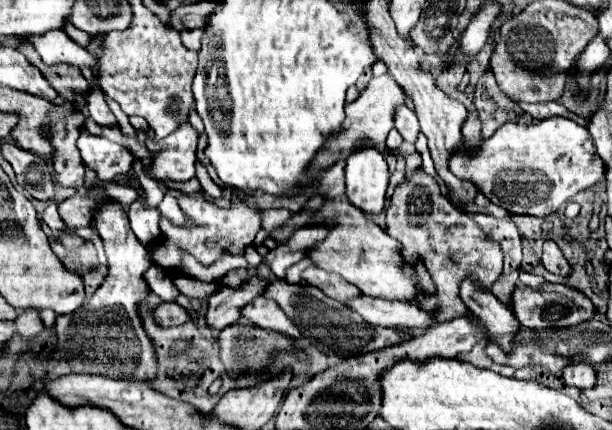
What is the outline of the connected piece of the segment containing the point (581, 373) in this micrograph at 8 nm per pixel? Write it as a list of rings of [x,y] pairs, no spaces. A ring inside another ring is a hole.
[[[578,363],[578,365],[568,365],[564,369],[564,381],[572,387],[578,387],[578,389],[590,389],[596,385],[596,373],[594,369],[590,367],[590,375],[584,371],[584,365]]]

